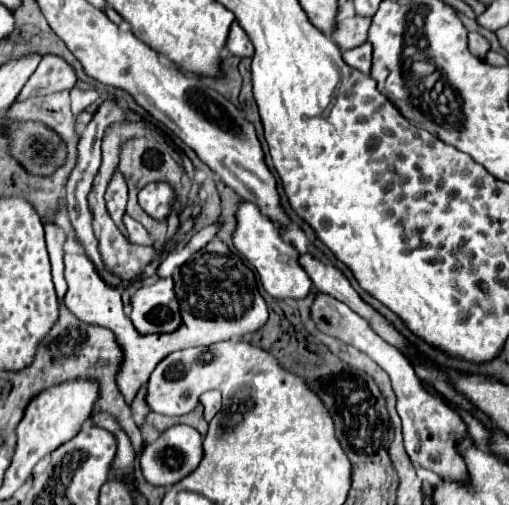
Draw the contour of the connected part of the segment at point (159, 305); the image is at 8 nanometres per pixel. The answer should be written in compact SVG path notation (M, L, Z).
M157 279L151 285L139 287L131 297L133 327L141 333L171 333L179 327L179 303L173 293L171 279Z

